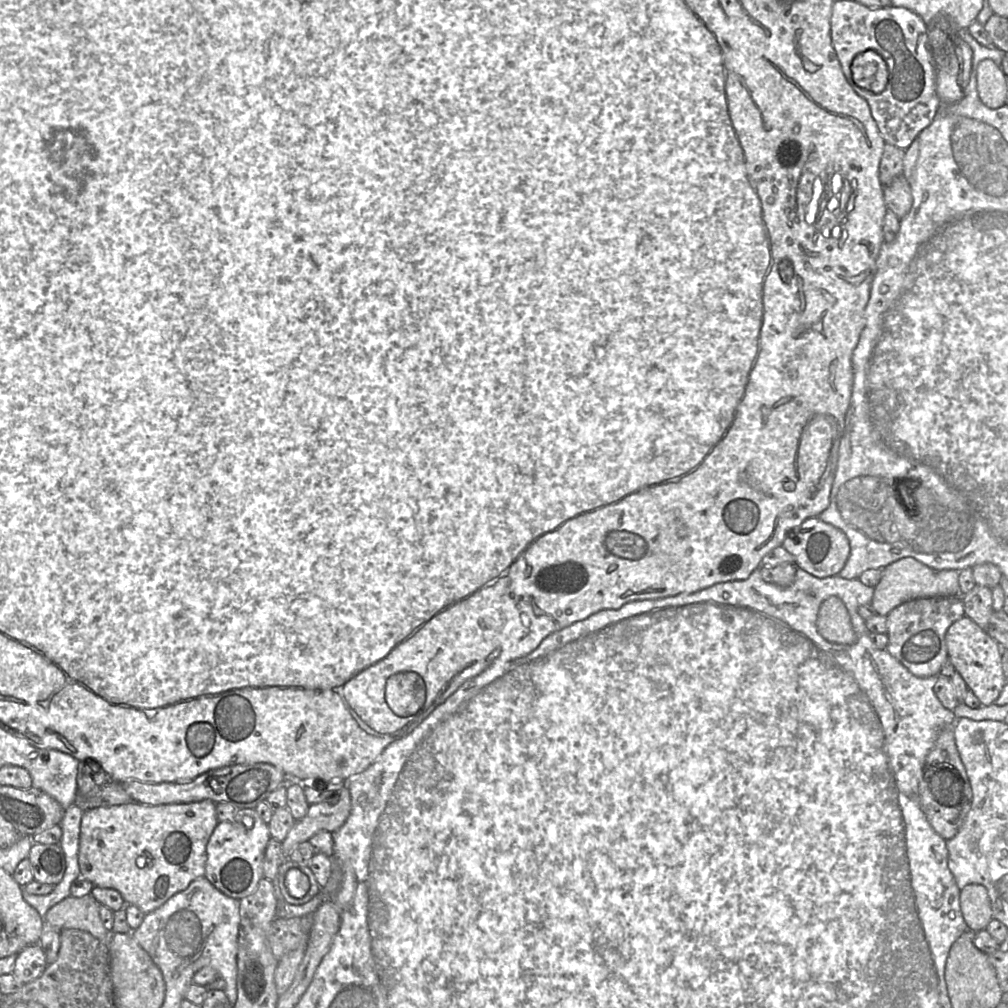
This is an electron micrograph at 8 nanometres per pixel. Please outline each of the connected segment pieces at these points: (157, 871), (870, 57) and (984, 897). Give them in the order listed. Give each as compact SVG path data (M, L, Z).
M210 799L160 805L132 801L86 810L83 812L80 825L80 875L94 886L116 889L126 904L133 904L146 914L187 888L193 880L204 876L206 846L218 822L216 803Z
M866 50L852 60L851 74L858 87L873 93L881 93L888 81L887 65L873 50Z
M967 884L960 890L960 908L969 930L985 930L993 919L990 896L981 884Z

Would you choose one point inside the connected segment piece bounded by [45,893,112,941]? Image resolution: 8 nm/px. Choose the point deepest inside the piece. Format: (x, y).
(82, 913)

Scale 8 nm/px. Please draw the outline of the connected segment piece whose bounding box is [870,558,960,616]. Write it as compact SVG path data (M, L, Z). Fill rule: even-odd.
M902 558L882 570L882 577L874 587L870 603L877 615L887 616L893 609L910 600L960 596L959 572L956 570L934 570L914 558Z

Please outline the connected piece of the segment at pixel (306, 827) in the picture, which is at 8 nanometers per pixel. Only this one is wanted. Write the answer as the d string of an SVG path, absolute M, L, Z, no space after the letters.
M344 785L339 795L329 801L311 804L306 815L295 822L282 844L284 859L288 859L292 850L301 842L308 841L318 832L333 833L347 820L351 811L349 789Z

